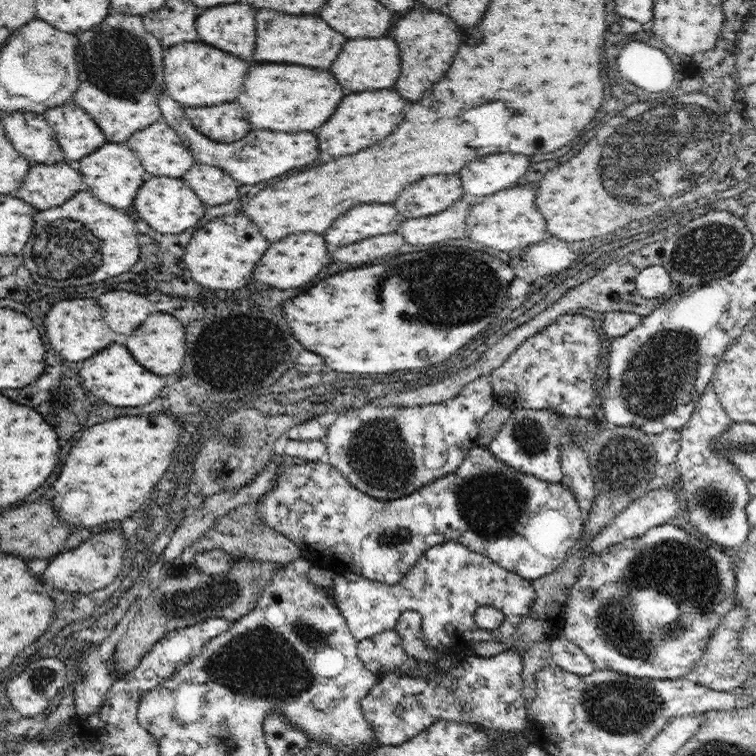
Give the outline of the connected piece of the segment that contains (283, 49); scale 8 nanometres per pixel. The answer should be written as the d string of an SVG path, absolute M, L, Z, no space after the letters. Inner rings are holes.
M260 10L256 14L256 48L254 60L258 62L292 62L312 68L330 68L340 54L346 38L332 30L322 18L314 16L292 16L274 10Z

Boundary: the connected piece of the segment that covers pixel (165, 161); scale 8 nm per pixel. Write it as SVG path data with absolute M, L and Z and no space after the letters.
M166 121L153 122L125 142L136 151L145 172L154 177L182 178L196 162L195 156Z

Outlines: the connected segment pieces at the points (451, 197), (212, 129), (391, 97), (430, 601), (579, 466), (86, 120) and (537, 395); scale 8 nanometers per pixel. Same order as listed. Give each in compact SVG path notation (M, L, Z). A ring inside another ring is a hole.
M458 174L428 175L398 194L396 210L400 214L400 220L429 217L462 199L462 192Z
M236 100L228 104L220 104L220 106L202 108L186 106L184 114L190 118L192 126L198 132L219 143L226 142L226 140L236 142L244 138L250 130L250 124L246 116L242 116L240 104Z
M374 90L374 92L358 92L358 94L348 94L332 118L318 128L318 142L320 150L326 152L332 158L340 158L346 154L356 154L374 142L380 142L386 138L400 122L404 116L404 98L394 90Z
M446 541L425 550L412 565L408 574L404 575L396 584L389 585L352 572L345 572L343 574L337 573L334 576L332 588L334 589L335 603L357 641L385 631L395 630L395 624L399 621L400 615L404 611L415 610L421 614L422 639L426 639L428 645L436 648L448 647L456 653L468 649L472 643L478 644L484 641L500 642L507 647L512 647L516 628L532 610L535 603L535 590L531 580L506 570L490 558L474 552L456 541ZM481 606L494 606L504 613L501 626L494 632L488 632L476 626L474 610L478 610Z
M574 443L561 446L559 449L563 474L561 484L572 492L581 512L589 513L596 497L596 489L590 474L587 454Z
M70 101L46 109L44 115L67 162L76 164L107 141L92 117L77 104L70 104Z
M564 314L550 326L525 340L502 366L488 377L497 404L514 409L550 410L566 417L593 421L599 417L599 396L594 391L596 371L603 350L592 319L581 314Z

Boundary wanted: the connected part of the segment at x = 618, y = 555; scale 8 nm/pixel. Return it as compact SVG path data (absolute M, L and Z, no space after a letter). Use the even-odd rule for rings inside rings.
M673 522L655 526L635 539L613 544L599 555L586 558L582 567L584 567L584 572L570 590L563 633L568 637L568 640L576 643L582 652L590 658L596 671L610 669L636 678L652 678L654 680L682 678L684 674L694 671L700 658L702 658L702 654L704 654L704 650L708 648L708 642L710 642L714 630L724 620L726 614L737 605L735 569L732 569L732 562L722 551L721 546L706 544L696 538L695 535L674 526Z

